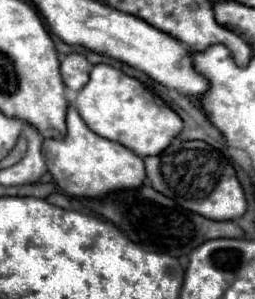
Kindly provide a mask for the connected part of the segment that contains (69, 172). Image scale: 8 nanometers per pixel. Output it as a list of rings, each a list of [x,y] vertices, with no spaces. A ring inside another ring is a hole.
[[[71,104],[67,108],[65,124],[67,132],[63,138],[43,140],[43,156],[47,158],[47,170],[53,174],[53,180],[57,182],[61,192],[65,192],[69,198],[103,198],[103,194],[111,190],[143,184],[143,158],[127,150],[123,144],[101,138],[95,132],[91,132]]]

